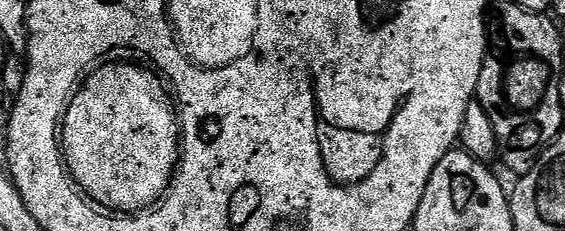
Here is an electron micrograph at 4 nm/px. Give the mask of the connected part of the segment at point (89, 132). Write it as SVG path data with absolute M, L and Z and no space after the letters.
M119 59L119 69L96 69L86 81L79 93L71 100L67 114L61 126L61 148L67 163L67 170L74 181L83 181L87 185L87 194L107 201L112 213L120 215L138 215L150 210L159 198L159 157L171 157L171 77L169 71L149 67L148 69L131 69L131 59Z

